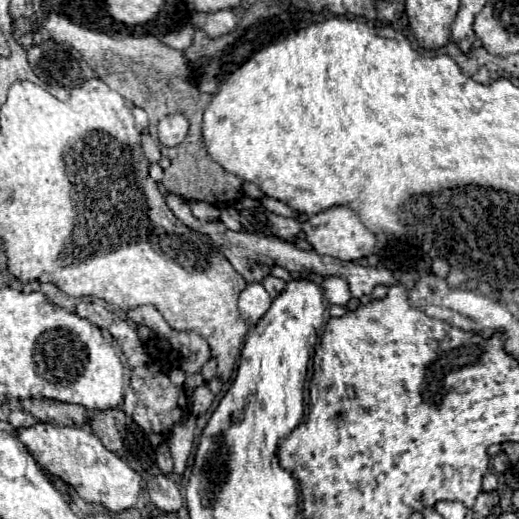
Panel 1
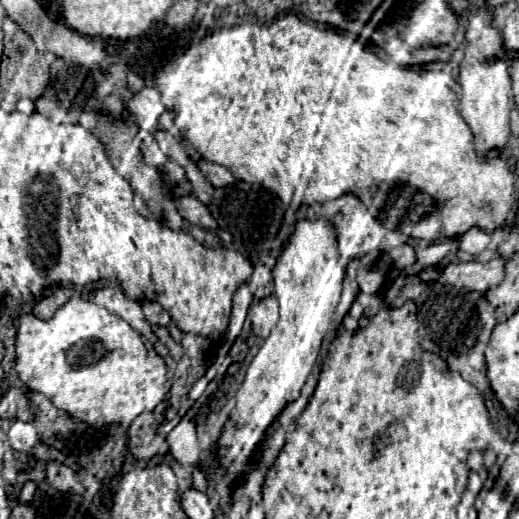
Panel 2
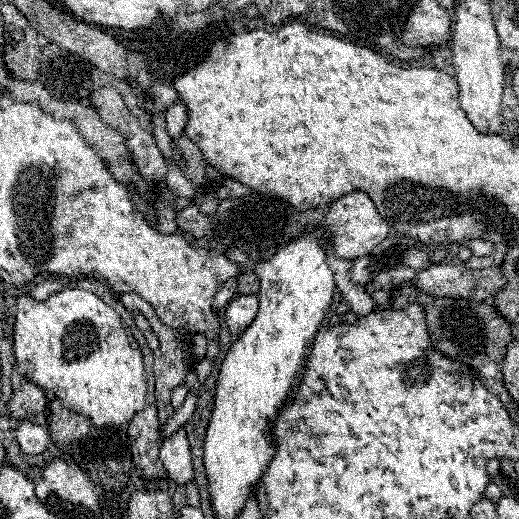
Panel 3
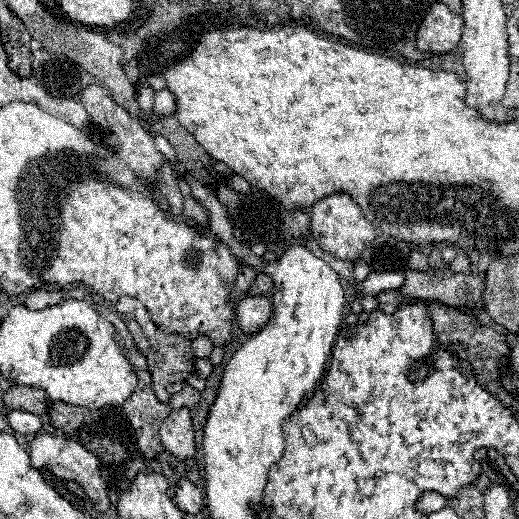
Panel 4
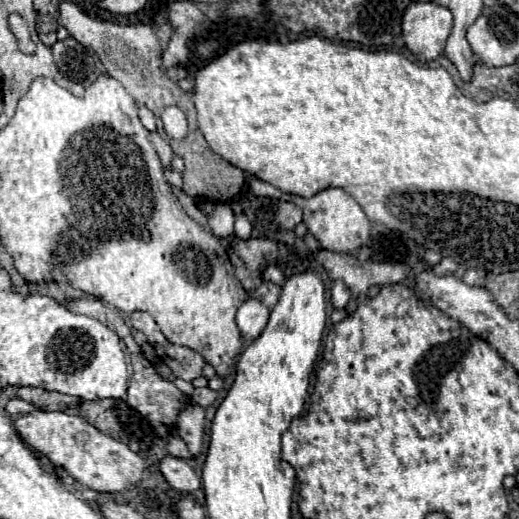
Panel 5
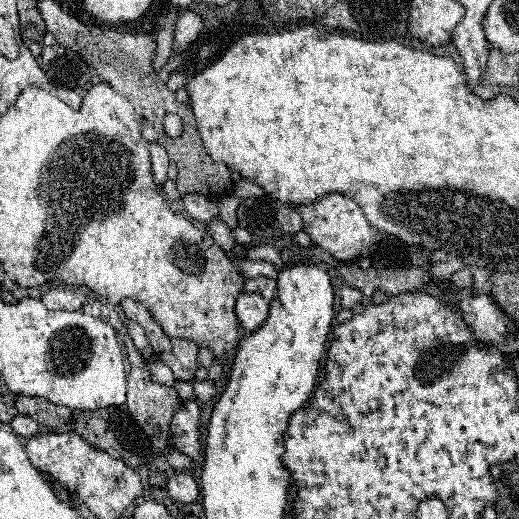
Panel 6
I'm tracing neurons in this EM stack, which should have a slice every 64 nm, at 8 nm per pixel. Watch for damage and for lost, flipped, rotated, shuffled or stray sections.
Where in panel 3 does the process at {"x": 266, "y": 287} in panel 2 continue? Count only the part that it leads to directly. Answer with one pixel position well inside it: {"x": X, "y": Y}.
{"x": 248, "y": 283}

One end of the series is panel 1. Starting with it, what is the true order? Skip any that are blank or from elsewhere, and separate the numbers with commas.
1, 5, 6, 4, 3, 2

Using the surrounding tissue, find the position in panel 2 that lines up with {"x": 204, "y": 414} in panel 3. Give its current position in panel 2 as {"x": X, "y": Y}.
{"x": 218, "y": 407}

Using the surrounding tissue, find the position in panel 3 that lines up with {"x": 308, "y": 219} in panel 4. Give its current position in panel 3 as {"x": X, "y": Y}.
{"x": 318, "y": 218}

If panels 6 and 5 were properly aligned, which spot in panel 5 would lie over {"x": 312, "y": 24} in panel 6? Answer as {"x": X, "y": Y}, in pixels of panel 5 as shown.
{"x": 316, "y": 35}

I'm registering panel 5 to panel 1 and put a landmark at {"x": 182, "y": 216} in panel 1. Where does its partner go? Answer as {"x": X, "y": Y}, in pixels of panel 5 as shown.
{"x": 199, "y": 219}

